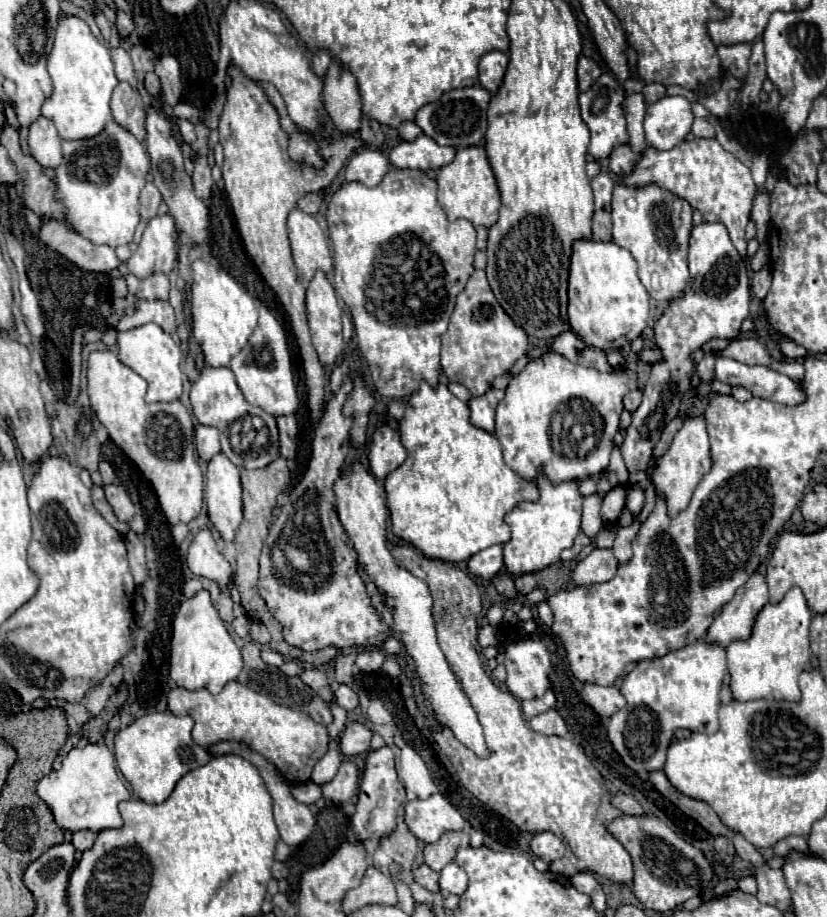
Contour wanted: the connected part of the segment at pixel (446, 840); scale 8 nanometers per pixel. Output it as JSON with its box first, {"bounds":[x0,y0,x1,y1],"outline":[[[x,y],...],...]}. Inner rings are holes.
{"bounds":[423,832,469,872],"outline":[[[465,832],[443,834],[443,838],[439,838],[439,842],[425,844],[425,850],[423,850],[425,864],[431,866],[435,872],[439,872],[445,864],[453,862],[459,846],[469,846],[469,836]]]}

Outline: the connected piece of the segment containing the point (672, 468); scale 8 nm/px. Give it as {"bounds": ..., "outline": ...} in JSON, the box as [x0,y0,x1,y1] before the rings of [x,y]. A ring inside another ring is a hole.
{"bounds":[653,416,713,518],"outline":[[[699,416],[699,418],[685,420],[683,428],[675,434],[669,450],[657,460],[653,472],[655,494],[667,502],[667,514],[671,514],[671,518],[687,508],[697,484],[707,474],[707,470],[711,470],[711,466],[713,466],[713,458],[711,458],[709,436],[705,430],[705,418]]]}

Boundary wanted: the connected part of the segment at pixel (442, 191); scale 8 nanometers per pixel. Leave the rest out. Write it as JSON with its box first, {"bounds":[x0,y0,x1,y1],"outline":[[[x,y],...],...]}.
{"bounds":[437,146,499,226],"outline":[[[469,146],[457,152],[455,160],[437,172],[437,198],[445,208],[449,220],[465,218],[473,226],[493,226],[499,218],[499,190],[493,170],[487,162],[487,154],[481,146]]]}

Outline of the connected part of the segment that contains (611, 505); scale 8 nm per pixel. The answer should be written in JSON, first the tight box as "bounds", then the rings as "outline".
{"bounds":[601,486,627,524],"outline":[[[615,486],[611,488],[601,504],[601,518],[605,524],[615,524],[625,508],[625,496],[627,496],[627,486]]]}

